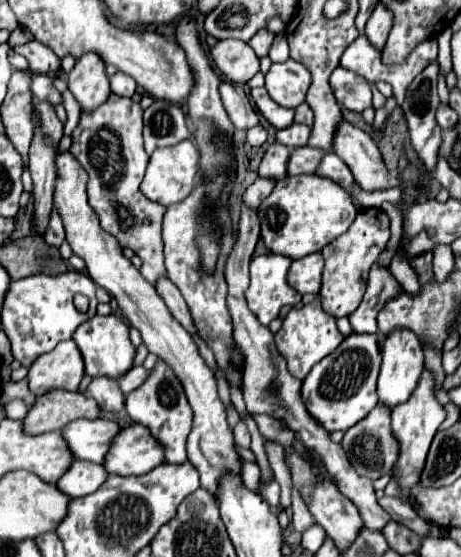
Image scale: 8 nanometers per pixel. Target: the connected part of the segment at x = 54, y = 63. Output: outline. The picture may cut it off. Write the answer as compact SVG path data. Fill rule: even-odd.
M32 40L24 46L18 46L18 52L28 60L32 72L36 72L36 74L56 72L60 66L60 58L56 58L56 54L48 46L38 44L36 40Z

